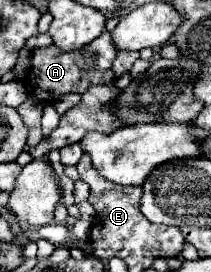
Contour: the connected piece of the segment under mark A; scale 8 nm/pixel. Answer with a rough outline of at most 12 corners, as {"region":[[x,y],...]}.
{"region":[[104,32],[74,52],[36,48],[28,86],[42,102],[114,84]]}

